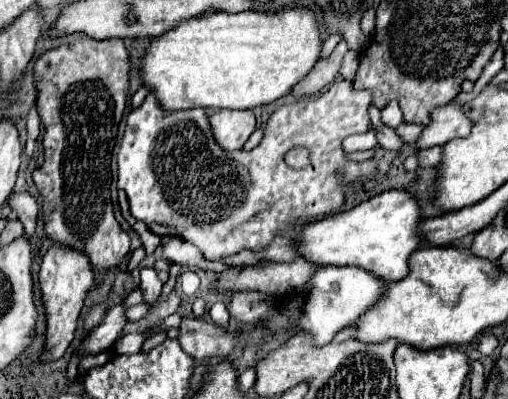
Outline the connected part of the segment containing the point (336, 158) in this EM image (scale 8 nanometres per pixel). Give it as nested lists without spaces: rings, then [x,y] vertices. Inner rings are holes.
[[[340,79],[318,95],[304,97],[294,105],[284,105],[274,111],[266,123],[266,135],[256,149],[228,153],[216,143],[204,109],[166,111],[160,107],[156,95],[148,93],[144,103],[128,113],[126,133],[118,153],[118,187],[126,191],[132,215],[144,221],[152,233],[186,239],[200,249],[206,261],[222,261],[244,249],[260,253],[274,237],[290,231],[296,223],[320,221],[340,213],[346,199],[344,189],[356,179],[376,173],[376,159],[350,161],[342,149],[342,141],[348,135],[366,133],[370,129],[370,105],[372,95],[368,91],[356,91],[352,81]],[[294,145],[302,145],[310,151],[310,165],[302,171],[294,171],[284,163],[284,153]],[[260,213],[264,213],[264,221],[252,221]]]

